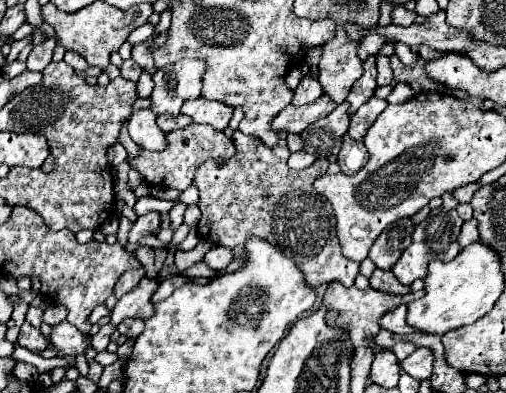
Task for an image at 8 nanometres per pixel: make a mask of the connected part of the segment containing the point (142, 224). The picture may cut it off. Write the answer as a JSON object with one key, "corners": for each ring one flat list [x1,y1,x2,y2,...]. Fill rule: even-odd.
{"corners":[[147,213,143,217,137,217,133,229,129,231,129,243,139,243,139,239,159,227,159,213]]}

